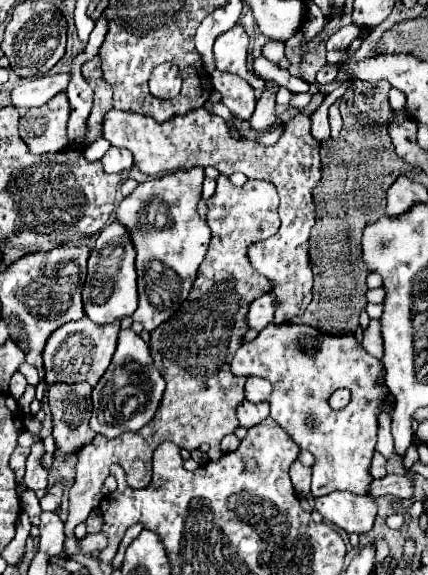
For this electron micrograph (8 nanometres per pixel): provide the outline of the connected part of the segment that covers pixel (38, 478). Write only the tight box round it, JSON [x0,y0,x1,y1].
[23,440,49,490]

